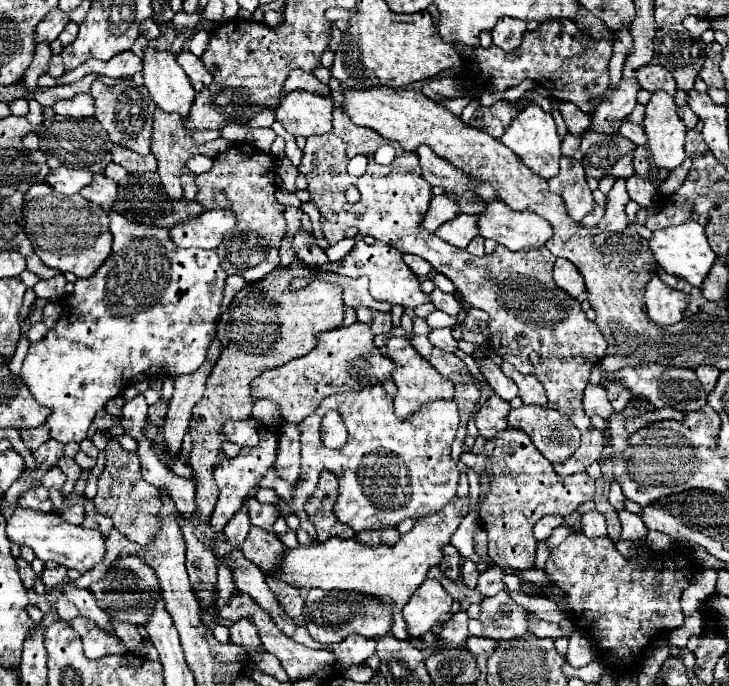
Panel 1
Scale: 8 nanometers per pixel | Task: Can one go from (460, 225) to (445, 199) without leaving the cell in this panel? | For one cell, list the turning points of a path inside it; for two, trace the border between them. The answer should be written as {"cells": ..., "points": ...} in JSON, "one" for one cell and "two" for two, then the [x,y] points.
{"cells":"two","points":[[435,233],[439,229],[439,226],[441,226],[441,224],[448,222],[450,219],[453,219],[455,216],[458,216],[459,214]]}

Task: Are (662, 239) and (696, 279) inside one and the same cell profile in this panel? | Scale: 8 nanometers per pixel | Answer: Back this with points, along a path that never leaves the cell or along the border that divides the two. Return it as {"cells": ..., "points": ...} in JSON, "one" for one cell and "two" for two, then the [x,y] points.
{"cells":"one","points":[[683,260]]}

